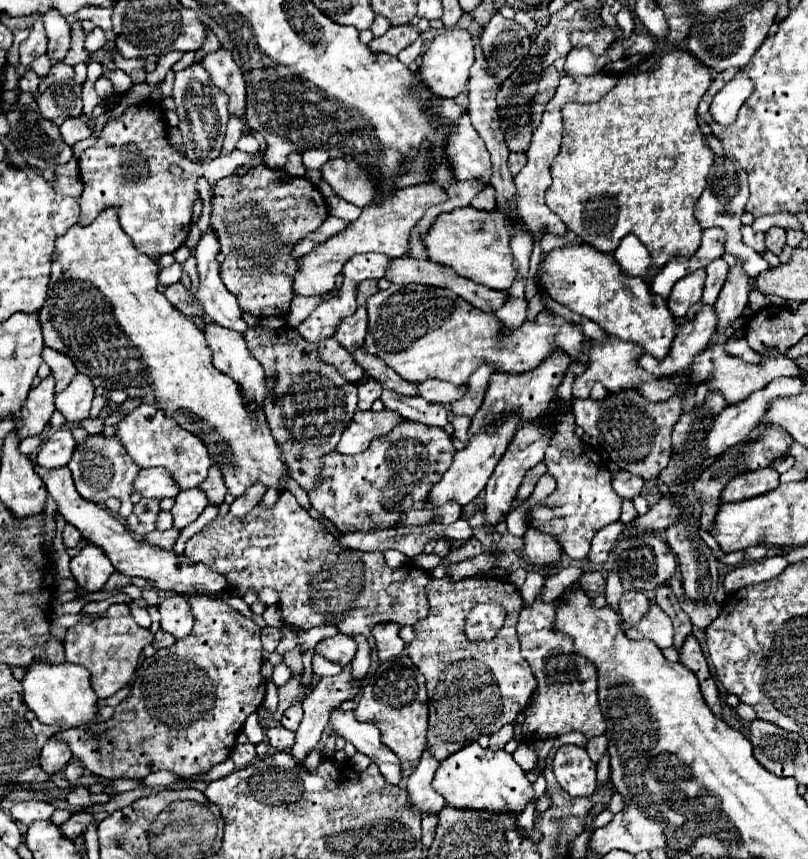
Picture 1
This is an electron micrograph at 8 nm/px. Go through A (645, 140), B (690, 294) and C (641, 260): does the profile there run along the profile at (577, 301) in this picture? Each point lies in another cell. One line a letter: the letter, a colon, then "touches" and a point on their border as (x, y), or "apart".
A: touches (595, 247)
B: touches (668, 309)
C: touches (625, 274)

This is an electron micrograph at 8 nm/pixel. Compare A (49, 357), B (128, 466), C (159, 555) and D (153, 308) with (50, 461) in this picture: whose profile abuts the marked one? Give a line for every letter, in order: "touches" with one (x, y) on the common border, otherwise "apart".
A: apart
B: touches (72, 455)
C: touches (49, 467)
D: apart

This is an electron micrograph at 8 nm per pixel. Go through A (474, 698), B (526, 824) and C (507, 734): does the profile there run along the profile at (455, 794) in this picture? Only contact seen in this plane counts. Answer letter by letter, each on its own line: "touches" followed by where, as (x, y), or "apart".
A: touches (457, 751)
B: touches (525, 806)
C: touches (494, 750)

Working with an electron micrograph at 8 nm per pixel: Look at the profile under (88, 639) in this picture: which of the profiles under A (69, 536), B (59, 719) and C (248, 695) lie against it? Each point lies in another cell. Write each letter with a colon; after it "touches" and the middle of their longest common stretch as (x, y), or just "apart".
A: apart
B: touches (89, 673)
C: touches (135, 670)

